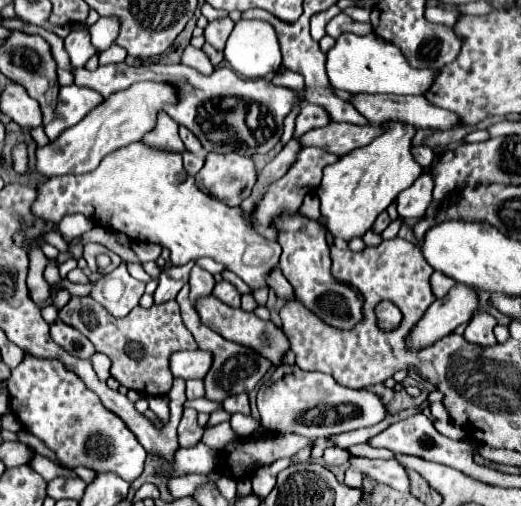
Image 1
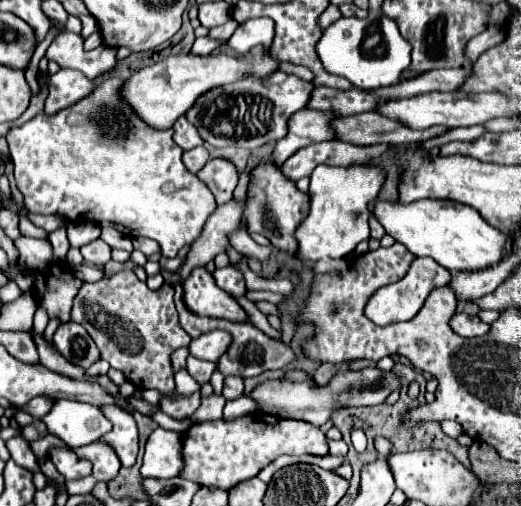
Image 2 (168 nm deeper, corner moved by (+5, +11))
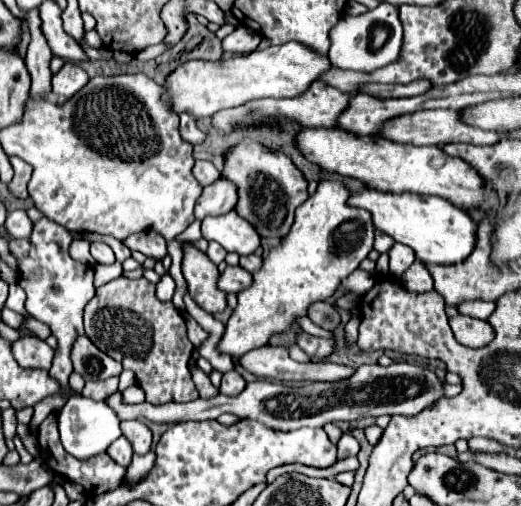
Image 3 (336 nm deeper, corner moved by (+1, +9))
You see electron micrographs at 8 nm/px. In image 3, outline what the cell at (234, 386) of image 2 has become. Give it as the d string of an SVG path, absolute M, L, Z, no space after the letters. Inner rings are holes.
M232 370L232 372L226 372L224 376L222 376L222 384L220 384L220 392L222 394L240 394L242 390L244 390L244 386L246 386L246 382L244 382L244 378L236 372L236 370Z

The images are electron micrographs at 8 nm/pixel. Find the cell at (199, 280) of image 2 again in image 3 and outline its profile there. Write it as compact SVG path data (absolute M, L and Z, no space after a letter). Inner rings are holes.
M184 242L184 244L182 244L182 250L184 250L182 272L184 272L186 284L188 284L190 296L198 302L198 306L206 308L206 312L210 312L210 314L222 312L222 310L226 308L226 292L222 292L222 290L216 286L216 282L218 282L218 268L216 268L216 264L214 264L204 252L200 252L192 242Z

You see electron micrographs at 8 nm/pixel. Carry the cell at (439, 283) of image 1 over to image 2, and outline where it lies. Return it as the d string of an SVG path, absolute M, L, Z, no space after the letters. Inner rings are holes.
M416 258L404 278L396 283L388 284L388 286L382 286L380 290L376 290L370 296L370 300L366 304L366 316L378 326L388 326L388 324L394 324L395 322L410 320L423 306L424 298L428 296L428 292L438 288L438 286L446 286L450 282L450 278L452 278L450 272L446 268L442 268L436 260ZM397 287L404 287L402 293L396 290Z

